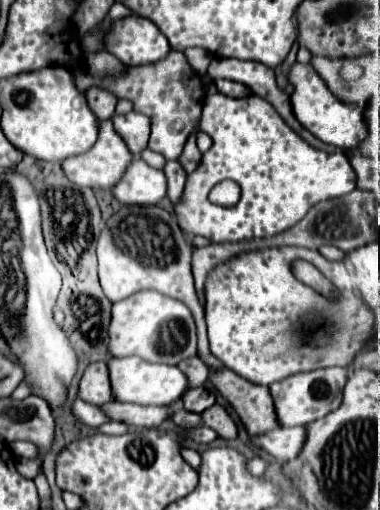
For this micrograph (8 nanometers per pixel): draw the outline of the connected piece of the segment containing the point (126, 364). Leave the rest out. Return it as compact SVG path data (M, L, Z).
M136 356L108 360L108 374L116 402L132 402L140 406L170 406L170 402L176 402L188 388L188 380L176 366L148 364Z

